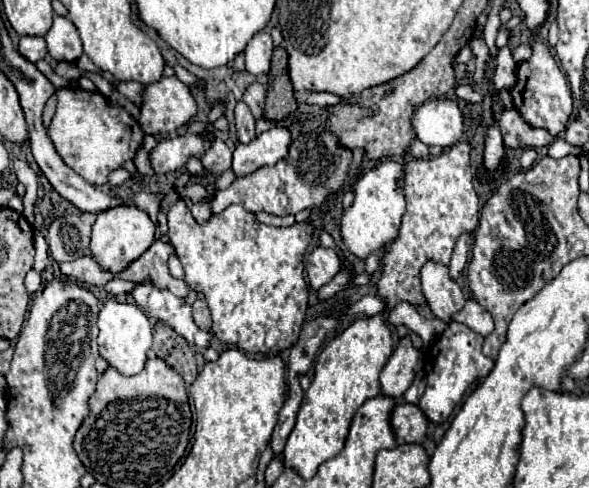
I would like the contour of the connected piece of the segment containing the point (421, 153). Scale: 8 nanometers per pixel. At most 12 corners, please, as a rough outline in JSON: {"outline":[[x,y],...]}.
{"outline":[[419,140],[405,150],[411,158],[427,158],[429,150]]}

